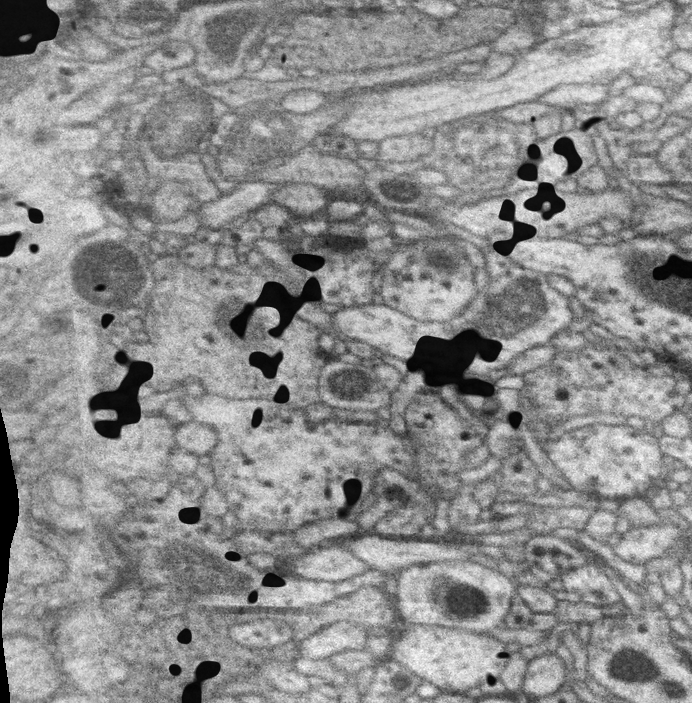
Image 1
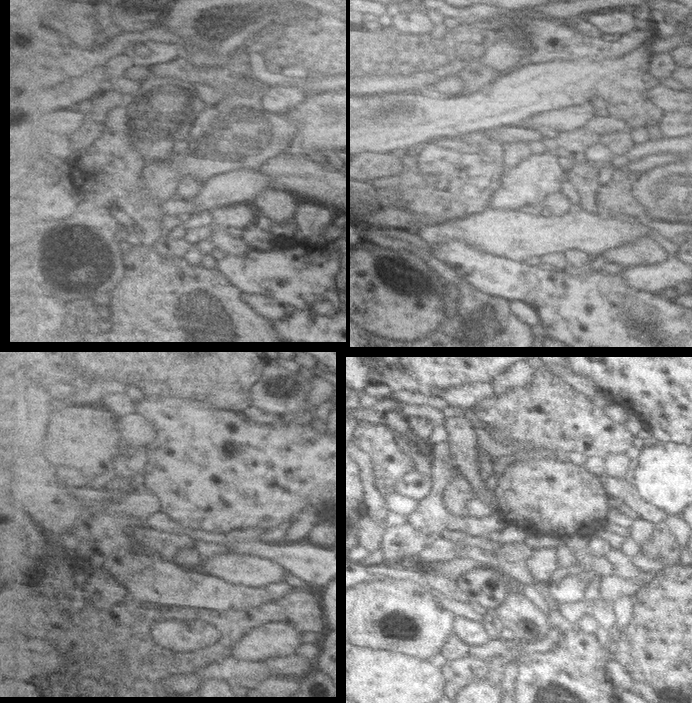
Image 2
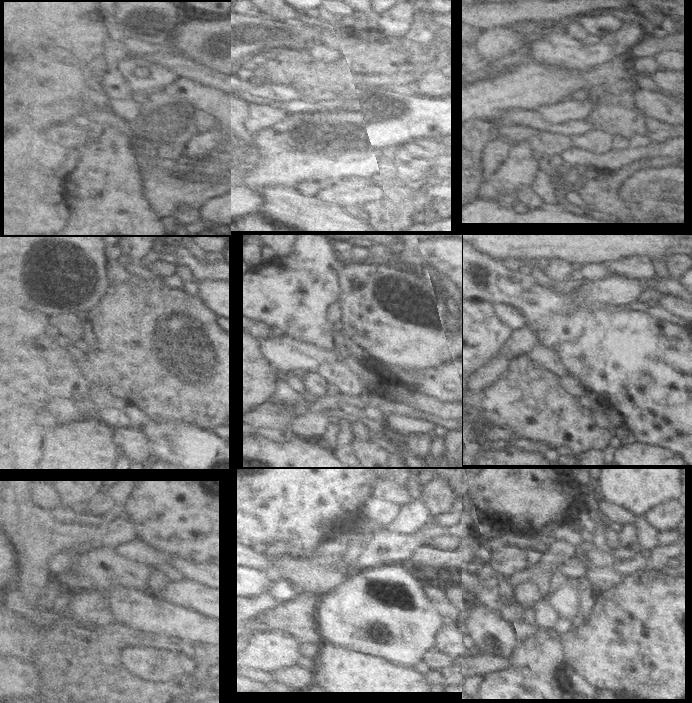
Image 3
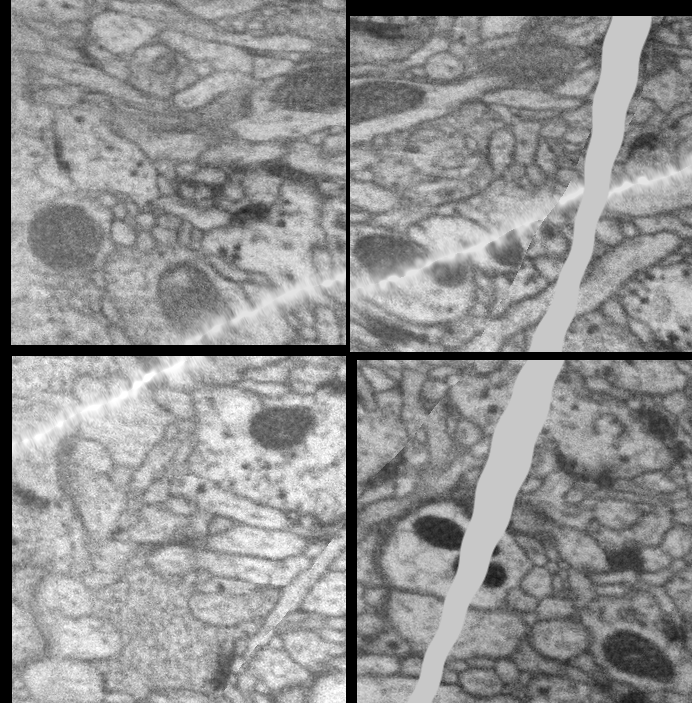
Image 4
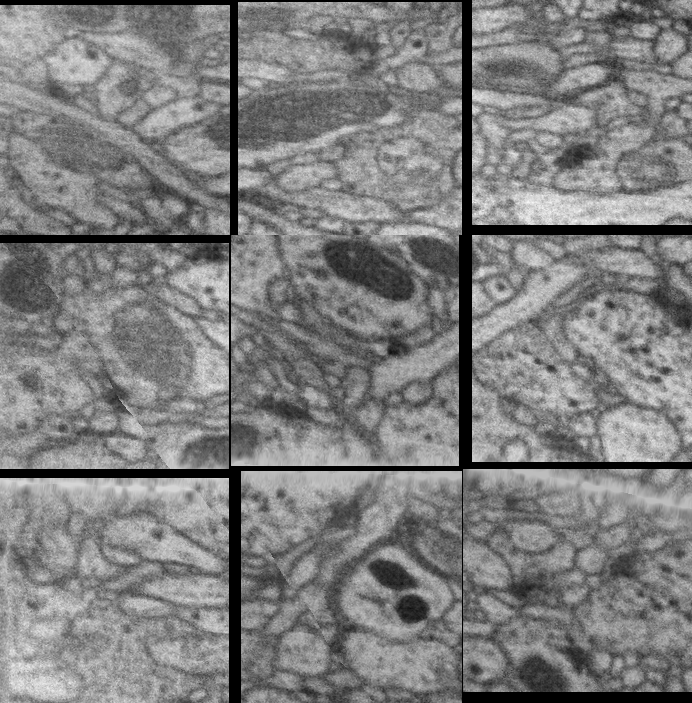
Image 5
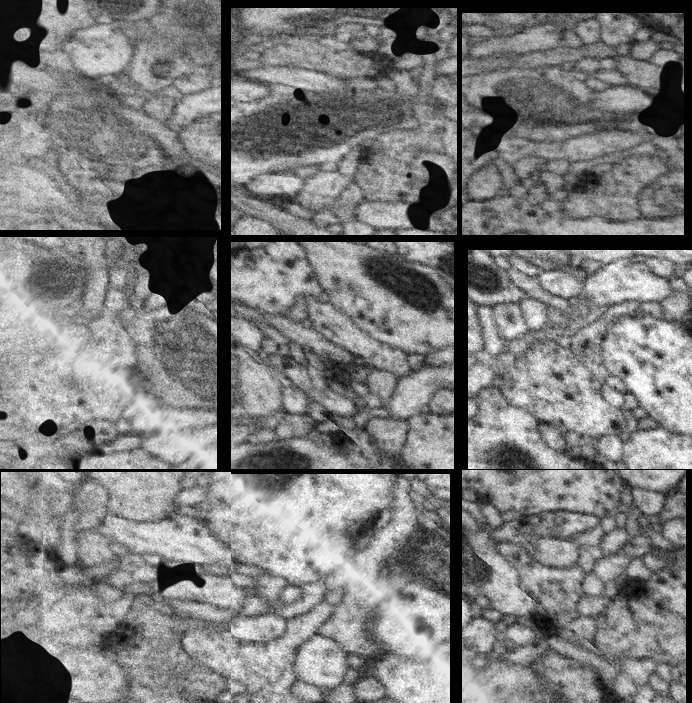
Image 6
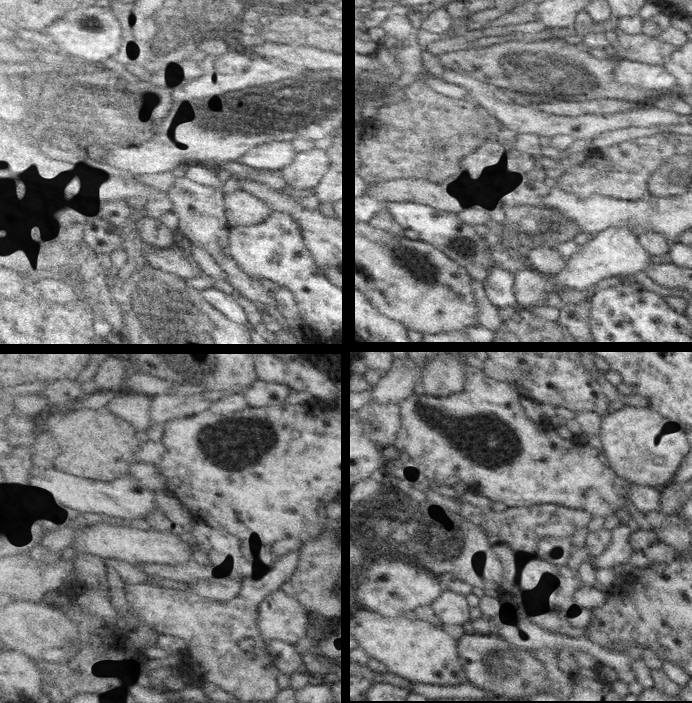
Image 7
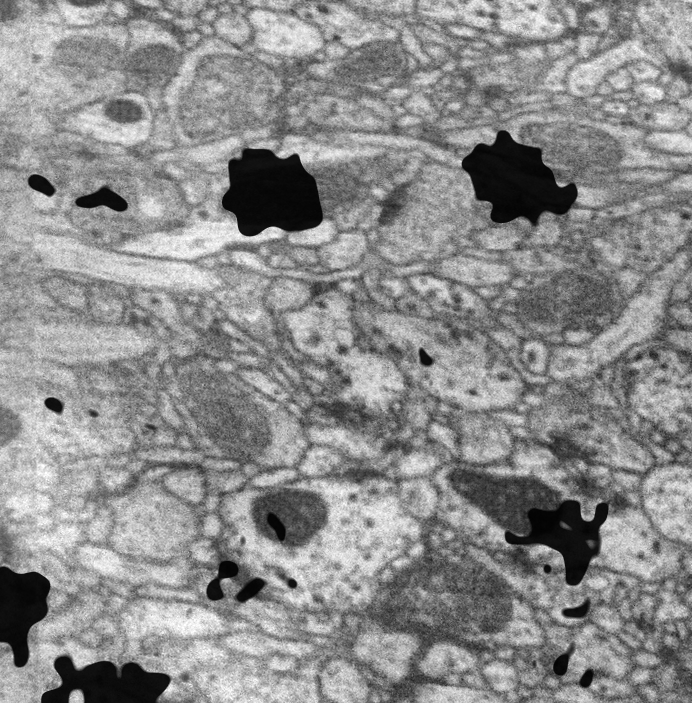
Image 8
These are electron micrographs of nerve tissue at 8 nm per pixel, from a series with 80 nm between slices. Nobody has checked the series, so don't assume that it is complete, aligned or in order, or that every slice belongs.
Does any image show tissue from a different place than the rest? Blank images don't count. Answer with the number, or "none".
none

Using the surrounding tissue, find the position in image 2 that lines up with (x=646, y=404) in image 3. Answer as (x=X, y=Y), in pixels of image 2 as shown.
(x=667, y=402)

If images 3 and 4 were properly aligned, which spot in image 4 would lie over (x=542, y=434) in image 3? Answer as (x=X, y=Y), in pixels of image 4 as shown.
(x=622, y=385)

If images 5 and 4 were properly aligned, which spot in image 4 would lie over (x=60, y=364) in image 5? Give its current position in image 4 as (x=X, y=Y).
(x=96, y=316)

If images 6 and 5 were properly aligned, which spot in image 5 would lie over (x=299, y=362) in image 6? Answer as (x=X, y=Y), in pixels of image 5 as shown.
(x=272, y=352)

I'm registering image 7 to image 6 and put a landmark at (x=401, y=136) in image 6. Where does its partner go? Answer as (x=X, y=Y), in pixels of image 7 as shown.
(x=402, y=111)

